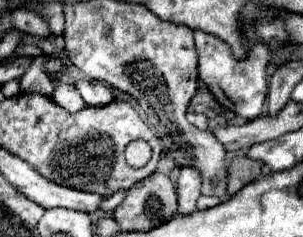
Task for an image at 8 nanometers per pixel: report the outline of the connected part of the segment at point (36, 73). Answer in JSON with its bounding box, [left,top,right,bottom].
[20,56,54,98]

